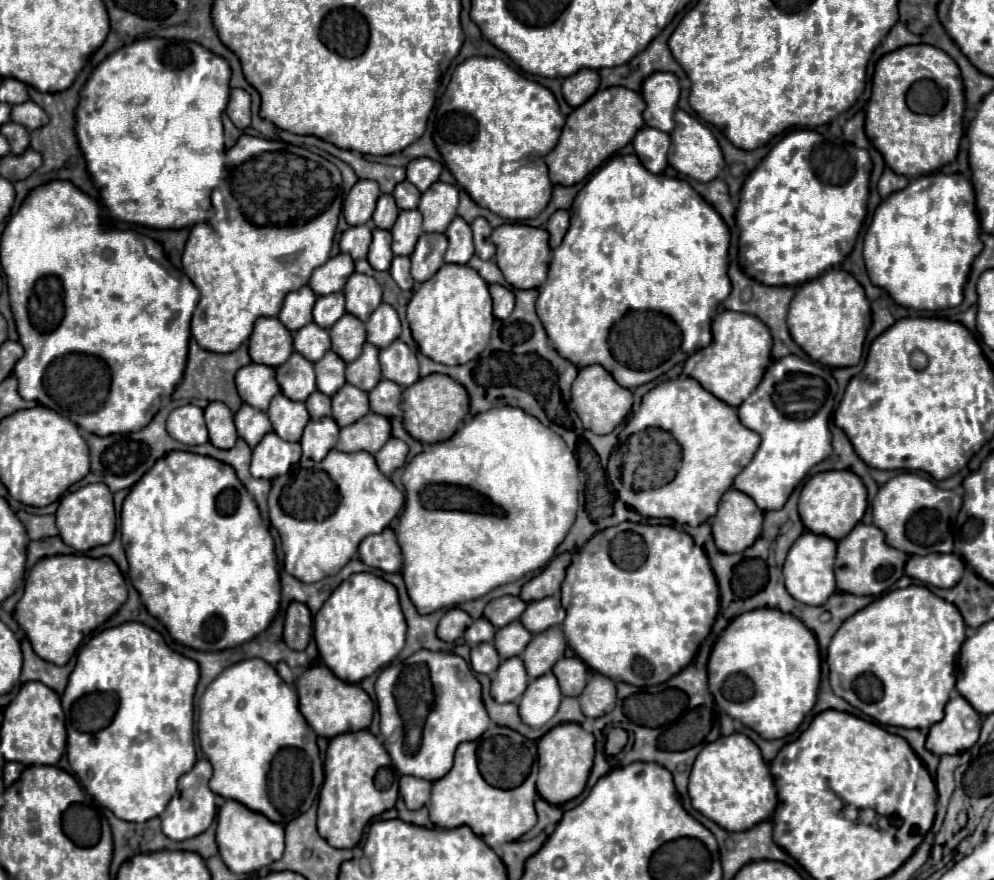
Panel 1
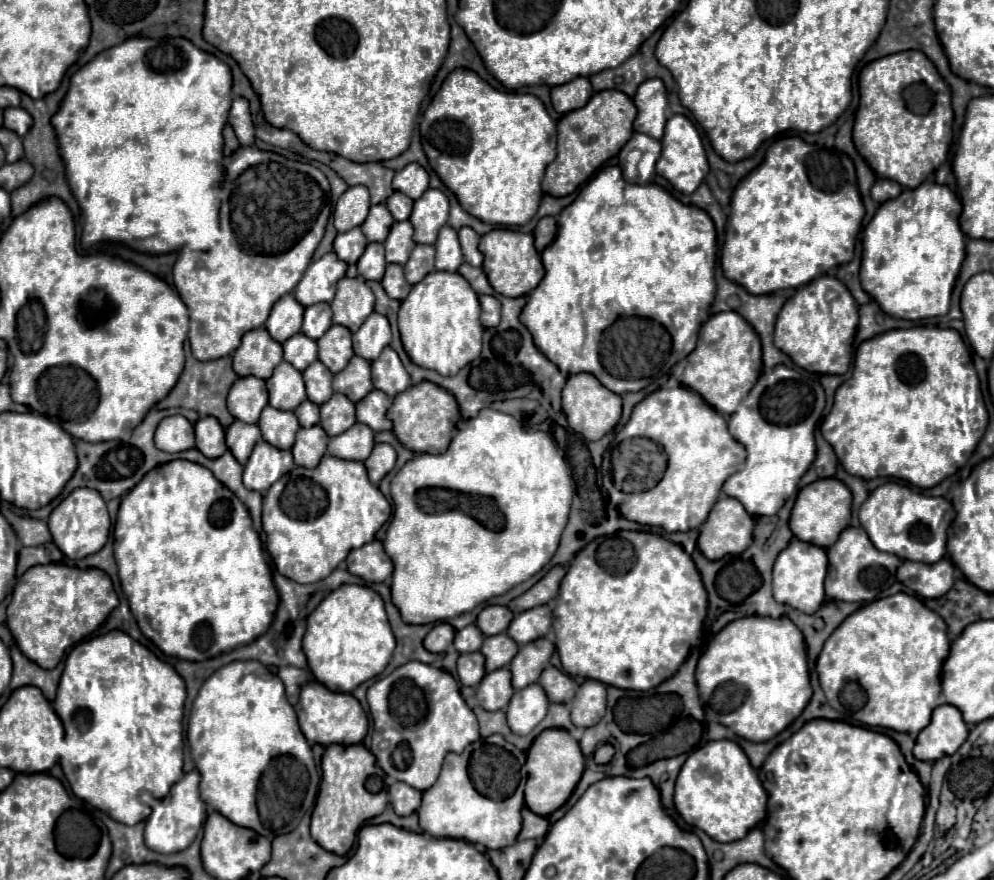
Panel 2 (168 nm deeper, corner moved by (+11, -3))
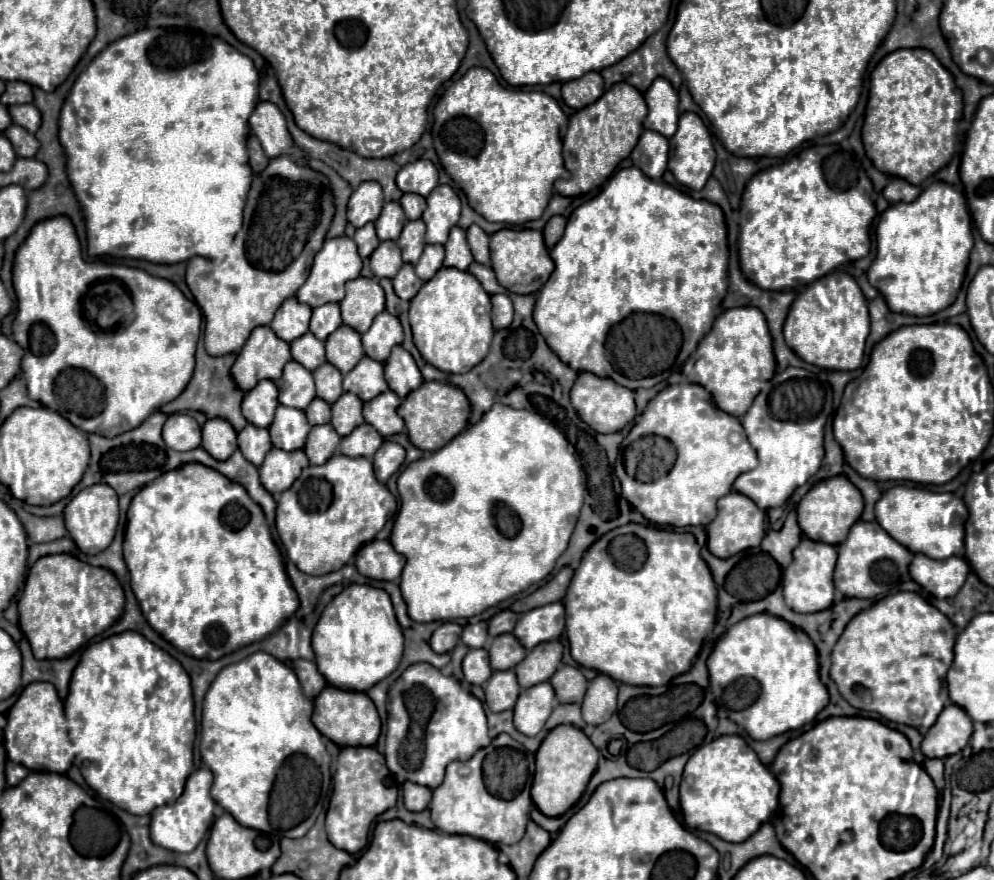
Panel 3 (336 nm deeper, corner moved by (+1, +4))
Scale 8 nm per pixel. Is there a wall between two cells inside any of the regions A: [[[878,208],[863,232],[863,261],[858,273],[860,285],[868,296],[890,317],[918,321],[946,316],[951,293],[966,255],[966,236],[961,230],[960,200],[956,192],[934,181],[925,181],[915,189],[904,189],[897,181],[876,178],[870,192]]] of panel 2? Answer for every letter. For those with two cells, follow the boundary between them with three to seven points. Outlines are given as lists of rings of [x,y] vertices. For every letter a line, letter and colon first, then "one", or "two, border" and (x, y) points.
A: two, border (904, 190), (894, 199), (884, 200), (878, 204)

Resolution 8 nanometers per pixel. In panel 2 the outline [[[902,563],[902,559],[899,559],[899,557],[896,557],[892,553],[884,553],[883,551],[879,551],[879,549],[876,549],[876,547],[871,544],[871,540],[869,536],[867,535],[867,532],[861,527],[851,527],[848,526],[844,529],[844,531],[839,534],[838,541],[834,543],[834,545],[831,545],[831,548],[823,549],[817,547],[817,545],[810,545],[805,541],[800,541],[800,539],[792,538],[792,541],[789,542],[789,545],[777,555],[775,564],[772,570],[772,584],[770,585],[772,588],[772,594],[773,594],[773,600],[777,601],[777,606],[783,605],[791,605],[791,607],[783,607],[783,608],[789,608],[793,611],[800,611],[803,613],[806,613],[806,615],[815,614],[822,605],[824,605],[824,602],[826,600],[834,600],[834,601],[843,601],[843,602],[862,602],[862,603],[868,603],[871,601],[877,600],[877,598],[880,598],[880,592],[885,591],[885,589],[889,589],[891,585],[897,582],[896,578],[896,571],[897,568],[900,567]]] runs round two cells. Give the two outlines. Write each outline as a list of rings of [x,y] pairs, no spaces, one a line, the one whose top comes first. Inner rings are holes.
[[[848,526],[839,534],[838,541],[826,549],[828,570],[824,590],[828,600],[868,603],[880,598],[880,592],[897,582],[896,571],[902,559],[892,553],[879,551],[871,544],[867,532],[861,527]]]
[[[792,538],[792,541],[789,542],[789,545],[787,545],[787,547],[785,547],[785,549],[783,549],[783,551],[781,551],[779,555],[777,555],[775,560],[775,564],[772,570],[773,579],[772,579],[772,584],[770,585],[772,588],[773,600],[777,601],[777,606],[782,606],[783,603],[783,605],[791,605],[791,607],[783,607],[783,608],[789,608],[793,611],[800,611],[806,613],[806,615],[815,614],[818,611],[818,609],[820,609],[820,607],[822,607],[822,605],[824,605],[824,602],[826,602],[827,600],[826,593],[824,590],[824,582],[825,582],[827,570],[828,570],[828,556],[825,549],[819,548],[817,547],[817,545],[810,545],[805,541],[800,541],[800,539]]]

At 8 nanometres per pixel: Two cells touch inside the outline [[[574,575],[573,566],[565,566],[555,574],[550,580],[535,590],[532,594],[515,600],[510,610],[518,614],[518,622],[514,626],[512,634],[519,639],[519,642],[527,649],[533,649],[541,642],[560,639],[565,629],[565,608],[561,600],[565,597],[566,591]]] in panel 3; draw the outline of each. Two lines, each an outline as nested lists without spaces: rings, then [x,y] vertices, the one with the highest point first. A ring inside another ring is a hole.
[[[565,566],[555,574],[550,580],[535,590],[532,594],[515,600],[510,610],[516,612],[518,616],[529,612],[533,608],[545,606],[550,602],[559,602],[565,597],[566,591],[574,575],[573,566]]]
[[[561,601],[550,602],[522,613],[512,634],[527,649],[533,649],[541,642],[560,639],[565,629],[565,608]]]

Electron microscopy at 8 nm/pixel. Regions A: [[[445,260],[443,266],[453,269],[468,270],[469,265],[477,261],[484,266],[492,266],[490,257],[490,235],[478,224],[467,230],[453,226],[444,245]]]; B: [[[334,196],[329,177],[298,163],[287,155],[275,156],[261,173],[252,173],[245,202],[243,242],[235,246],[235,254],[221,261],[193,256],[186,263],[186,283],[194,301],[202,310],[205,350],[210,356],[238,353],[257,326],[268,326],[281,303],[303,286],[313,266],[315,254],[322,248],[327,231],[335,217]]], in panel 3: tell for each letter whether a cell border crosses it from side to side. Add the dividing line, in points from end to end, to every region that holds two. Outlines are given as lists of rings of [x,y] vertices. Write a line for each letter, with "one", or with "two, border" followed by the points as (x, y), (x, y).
A: two, border (466, 231), (466, 241), (474, 260)
B: one

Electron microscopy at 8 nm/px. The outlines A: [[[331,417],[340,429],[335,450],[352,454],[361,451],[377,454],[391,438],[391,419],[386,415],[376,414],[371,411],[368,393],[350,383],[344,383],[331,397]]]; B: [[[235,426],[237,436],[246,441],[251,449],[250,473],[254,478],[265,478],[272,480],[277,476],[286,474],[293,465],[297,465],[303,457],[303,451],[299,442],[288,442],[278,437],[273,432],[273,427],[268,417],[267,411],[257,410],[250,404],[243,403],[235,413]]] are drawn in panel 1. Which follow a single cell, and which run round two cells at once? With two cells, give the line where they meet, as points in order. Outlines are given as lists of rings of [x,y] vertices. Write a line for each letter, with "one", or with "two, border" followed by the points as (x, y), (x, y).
A: two, border (371, 411), (356, 419), (341, 427)
B: two, border (272, 431), (268, 431), (251, 449)

